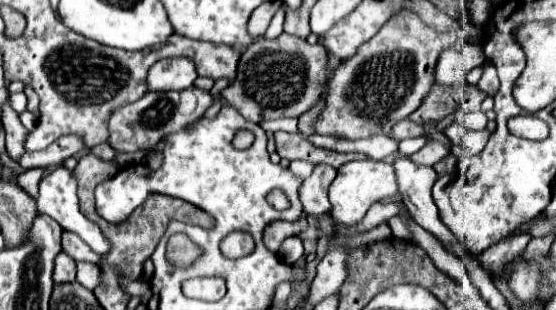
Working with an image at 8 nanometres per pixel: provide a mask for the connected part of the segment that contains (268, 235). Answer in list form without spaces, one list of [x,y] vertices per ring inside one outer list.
[[[305,211],[301,213],[301,219],[297,219],[297,223],[287,223],[287,221],[273,221],[265,227],[263,231],[263,243],[269,251],[277,253],[281,241],[285,237],[291,237],[291,235],[299,235],[303,229],[307,227],[307,215]]]

